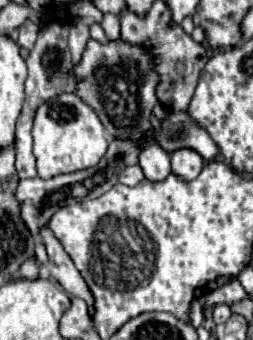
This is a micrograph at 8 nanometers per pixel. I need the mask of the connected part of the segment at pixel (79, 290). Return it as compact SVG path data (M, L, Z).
M48 226L40 228L40 236L46 244L46 252L48 252L48 270L52 274L52 278L62 286L62 290L66 290L70 296L78 296L82 300L86 300L88 308L90 308L90 316L94 316L94 298L90 296L90 290L86 288L86 282L82 280L80 272L74 268L74 262L70 260L70 256L66 254L66 250L62 248L60 240L52 234L52 230Z

